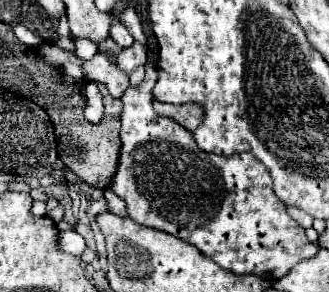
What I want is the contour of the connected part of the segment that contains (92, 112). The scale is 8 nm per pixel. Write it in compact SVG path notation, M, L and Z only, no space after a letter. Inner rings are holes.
M90 81L86 85L86 107L84 107L84 117L90 123L98 123L98 119L102 119L104 115L104 103L102 103L102 93L100 93L100 85Z

